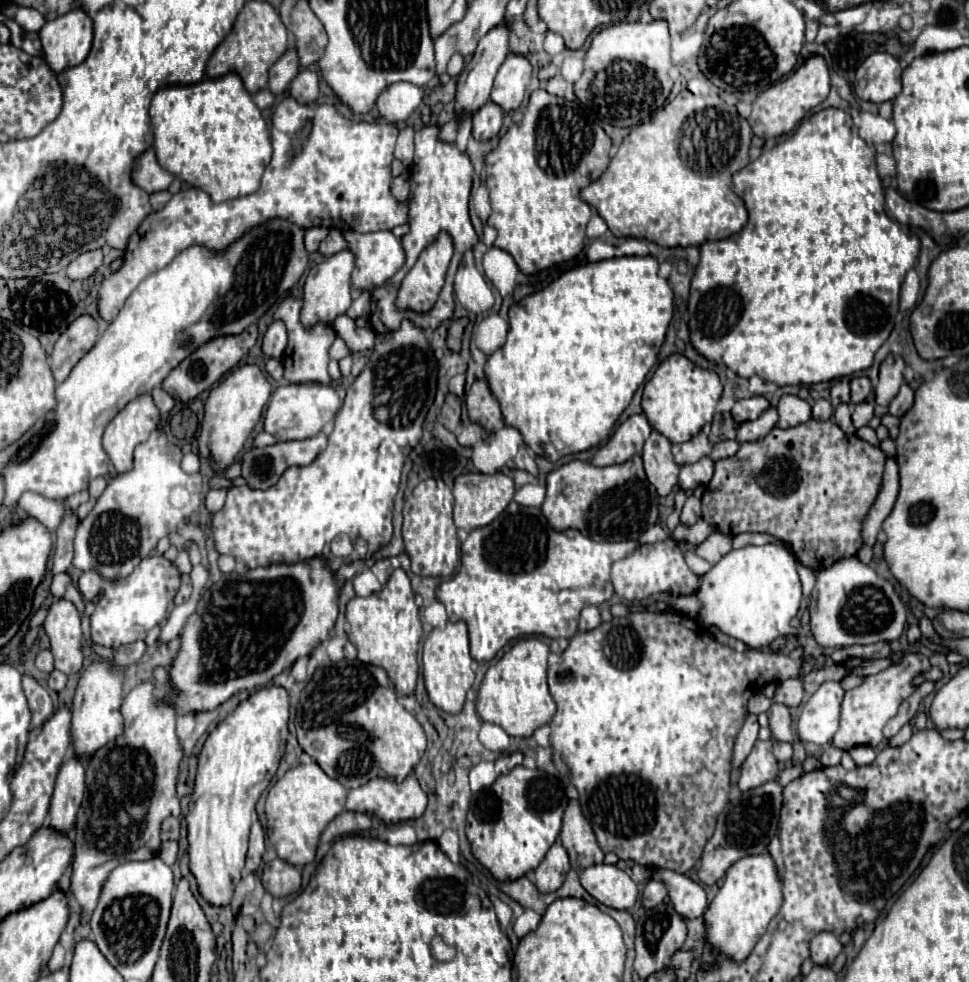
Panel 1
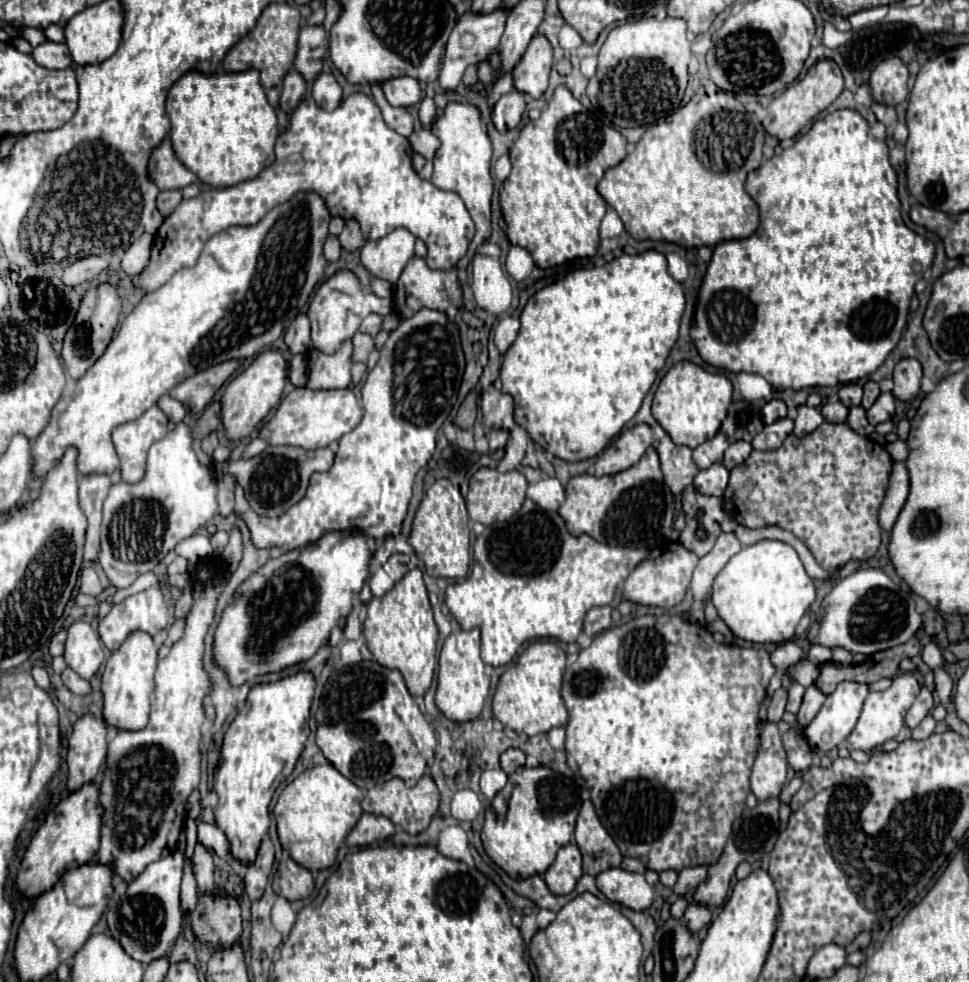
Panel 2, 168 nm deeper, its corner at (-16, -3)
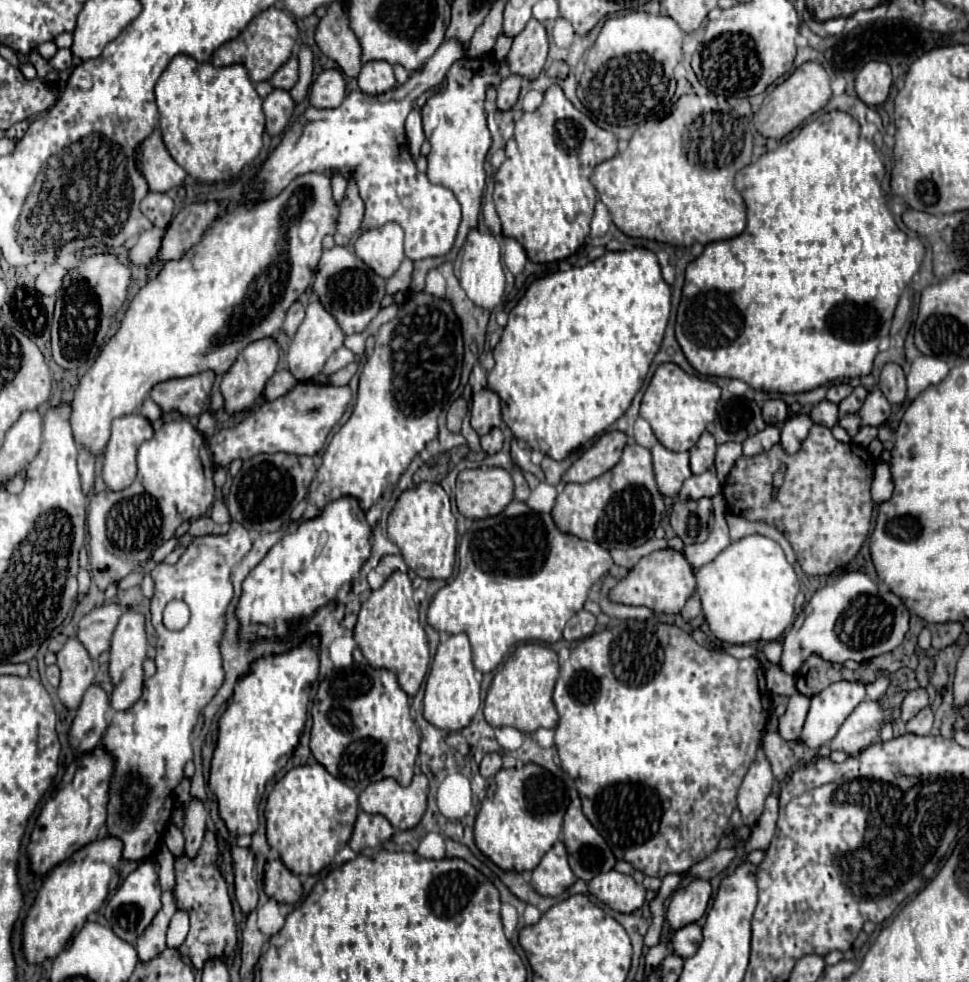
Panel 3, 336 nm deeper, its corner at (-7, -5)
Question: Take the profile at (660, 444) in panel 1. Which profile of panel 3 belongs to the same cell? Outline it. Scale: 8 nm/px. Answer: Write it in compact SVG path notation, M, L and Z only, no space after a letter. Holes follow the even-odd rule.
M661 444L651 448L657 488L663 496L677 496L683 480L691 476L689 452L673 452Z

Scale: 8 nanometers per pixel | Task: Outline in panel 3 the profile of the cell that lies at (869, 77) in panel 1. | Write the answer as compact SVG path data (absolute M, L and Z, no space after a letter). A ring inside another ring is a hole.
M867 62L855 78L855 92L867 106L881 106L891 90L891 68L885 62Z

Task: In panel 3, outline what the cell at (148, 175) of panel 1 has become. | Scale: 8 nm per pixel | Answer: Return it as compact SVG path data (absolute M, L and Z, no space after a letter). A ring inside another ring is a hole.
M155 128L151 136L143 140L139 166L149 182L151 192L167 192L179 186L185 178L185 170L167 152L159 128Z

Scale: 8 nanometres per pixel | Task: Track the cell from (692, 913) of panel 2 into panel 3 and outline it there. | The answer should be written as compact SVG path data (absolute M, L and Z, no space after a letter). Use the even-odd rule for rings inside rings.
M687 924L681 930L677 930L671 936L671 944L673 944L673 952L681 958L689 958L697 952L699 942L703 940L701 936L701 926L699 924Z

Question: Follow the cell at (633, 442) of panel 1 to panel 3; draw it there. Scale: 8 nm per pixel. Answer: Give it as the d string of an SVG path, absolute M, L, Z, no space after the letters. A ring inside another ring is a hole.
M607 432L599 436L571 468L563 474L561 482L591 482L599 474L611 470L621 458L623 446L627 444L627 436L623 432Z

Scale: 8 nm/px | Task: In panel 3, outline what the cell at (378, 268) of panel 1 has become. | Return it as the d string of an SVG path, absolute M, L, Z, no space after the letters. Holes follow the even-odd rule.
M387 222L379 228L365 230L355 242L355 254L367 262L379 276L391 278L403 256L403 228L397 222Z

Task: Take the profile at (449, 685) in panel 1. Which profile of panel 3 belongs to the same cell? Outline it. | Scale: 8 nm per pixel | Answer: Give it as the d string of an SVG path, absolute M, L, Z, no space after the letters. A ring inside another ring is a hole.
M465 634L449 636L447 642L439 644L437 654L433 658L423 698L423 716L437 728L445 730L463 730L469 726L481 704L479 682L475 680L475 668L471 662L471 646Z

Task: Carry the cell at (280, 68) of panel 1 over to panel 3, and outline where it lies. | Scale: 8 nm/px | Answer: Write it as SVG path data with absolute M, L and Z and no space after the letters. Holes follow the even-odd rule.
M273 90L265 100L263 100L263 110L265 110L265 132L269 136L279 136L283 134L283 130L287 128L293 110L295 110L295 102L289 96L287 90Z

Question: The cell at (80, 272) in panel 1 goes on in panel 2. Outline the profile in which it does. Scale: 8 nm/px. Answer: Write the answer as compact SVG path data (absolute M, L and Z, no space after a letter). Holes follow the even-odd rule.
M84 258L84 260L76 260L76 264L68 266L64 270L64 284L68 286L78 286L84 284L92 278L96 278L100 272L104 272L108 268L108 260L106 258Z

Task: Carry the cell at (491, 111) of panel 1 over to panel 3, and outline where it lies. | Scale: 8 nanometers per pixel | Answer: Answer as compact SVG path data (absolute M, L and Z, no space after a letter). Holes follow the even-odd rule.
M509 74L507 78L501 80L501 84L497 86L497 108L499 110L509 110L517 102L521 84L523 84L523 76L519 74Z

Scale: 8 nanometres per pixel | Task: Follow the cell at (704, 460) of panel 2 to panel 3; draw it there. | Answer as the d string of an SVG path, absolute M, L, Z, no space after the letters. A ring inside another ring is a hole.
M703 432L699 442L689 450L689 454L691 454L691 472L693 474L703 474L705 470L713 468L715 450L717 450L715 438L709 432Z

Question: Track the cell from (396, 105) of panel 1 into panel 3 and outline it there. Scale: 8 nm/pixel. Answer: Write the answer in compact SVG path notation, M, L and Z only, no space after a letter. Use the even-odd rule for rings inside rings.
M371 60L361 66L361 72L357 76L359 88L365 94L383 94L391 88L395 88L395 76L393 66L385 60Z

